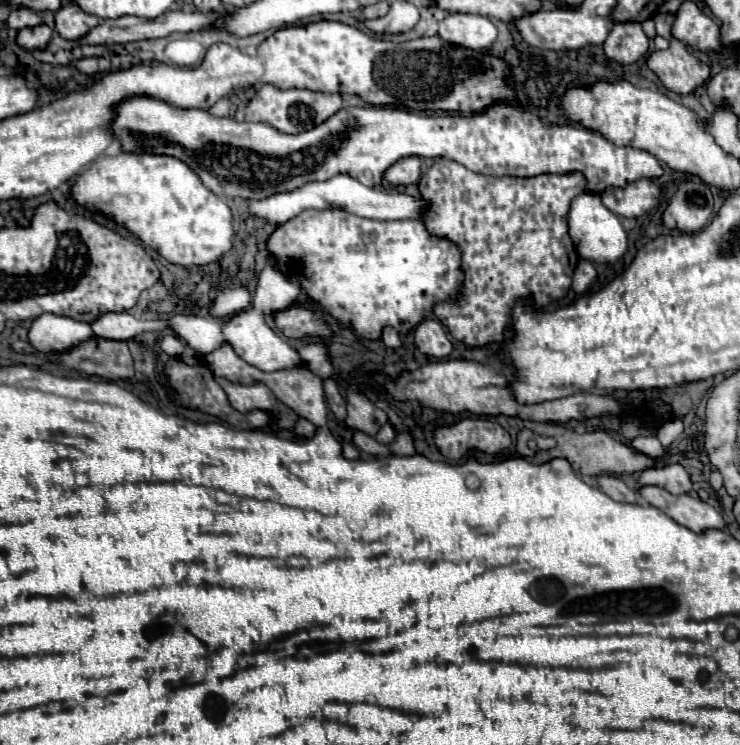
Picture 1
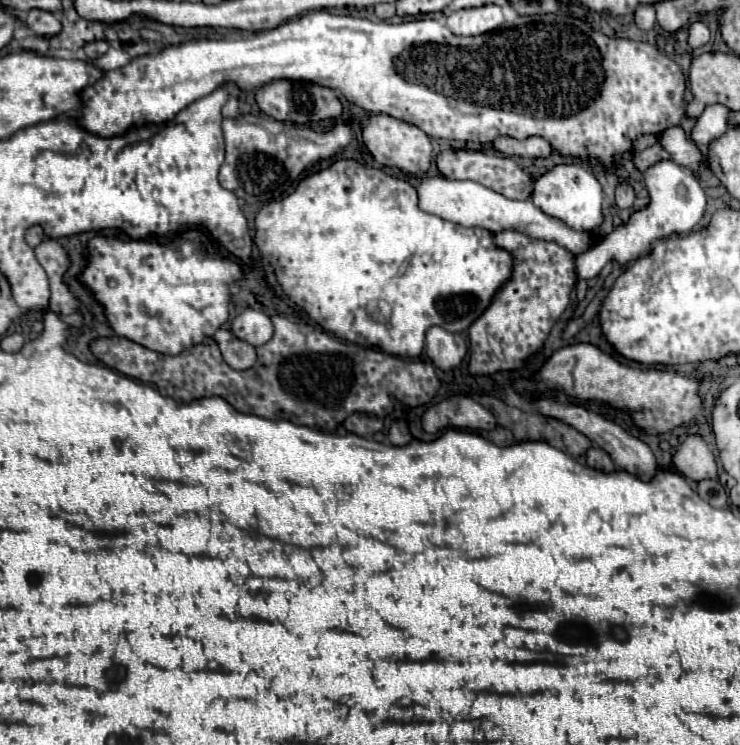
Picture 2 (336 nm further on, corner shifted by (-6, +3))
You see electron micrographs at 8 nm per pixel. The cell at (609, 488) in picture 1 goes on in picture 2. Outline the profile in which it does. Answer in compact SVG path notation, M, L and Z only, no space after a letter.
M590 447L586 451L586 463L588 463L588 467L598 469L598 471L606 471L606 473L614 471L614 463L612 463L610 455L604 449L598 449L598 447Z

